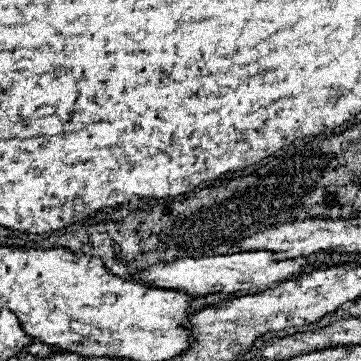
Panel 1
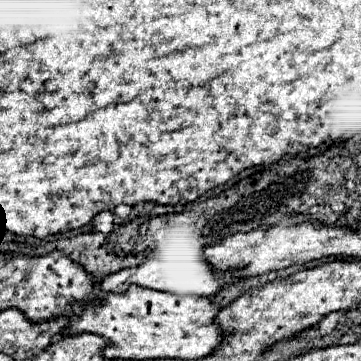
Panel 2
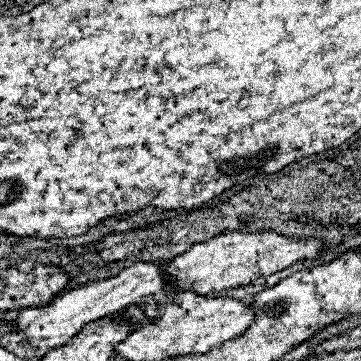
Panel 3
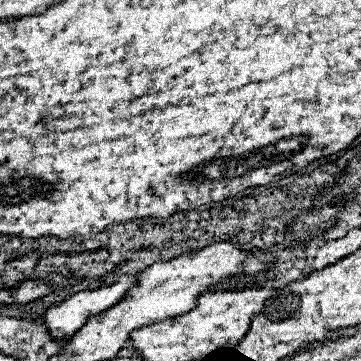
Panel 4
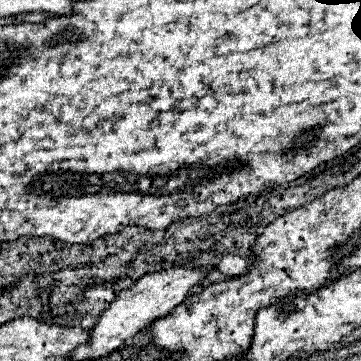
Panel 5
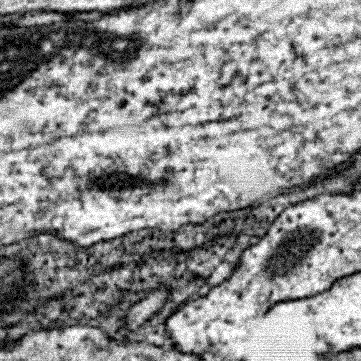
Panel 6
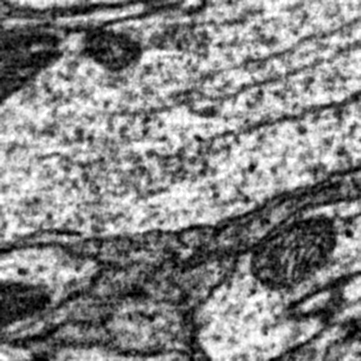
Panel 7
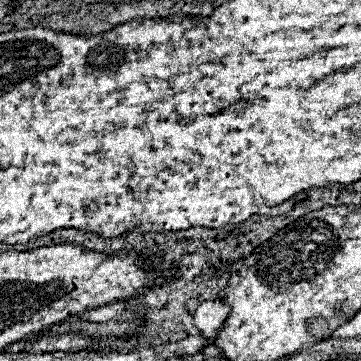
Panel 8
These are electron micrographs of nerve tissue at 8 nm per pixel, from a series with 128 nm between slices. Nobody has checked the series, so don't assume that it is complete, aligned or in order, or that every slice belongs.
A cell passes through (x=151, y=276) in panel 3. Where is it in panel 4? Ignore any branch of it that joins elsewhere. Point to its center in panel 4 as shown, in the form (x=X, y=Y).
(x=65, y=320)

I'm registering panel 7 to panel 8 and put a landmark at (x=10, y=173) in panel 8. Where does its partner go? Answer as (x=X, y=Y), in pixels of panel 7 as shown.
(x=10, y=173)

